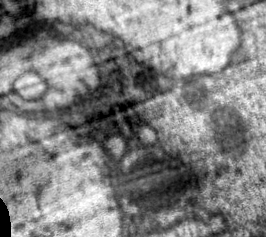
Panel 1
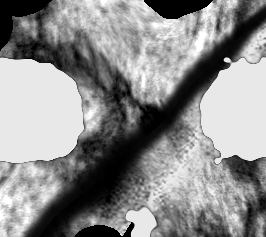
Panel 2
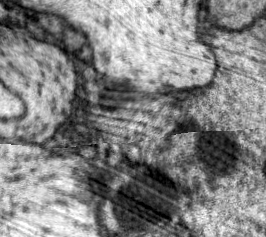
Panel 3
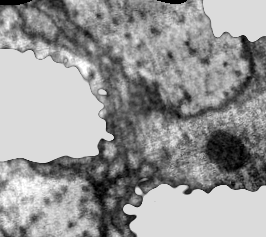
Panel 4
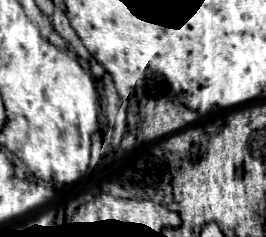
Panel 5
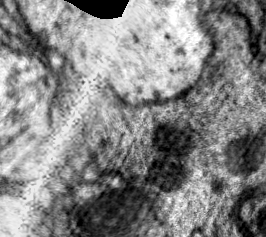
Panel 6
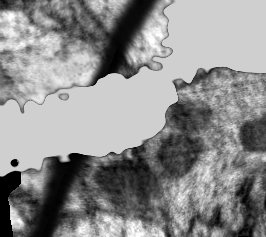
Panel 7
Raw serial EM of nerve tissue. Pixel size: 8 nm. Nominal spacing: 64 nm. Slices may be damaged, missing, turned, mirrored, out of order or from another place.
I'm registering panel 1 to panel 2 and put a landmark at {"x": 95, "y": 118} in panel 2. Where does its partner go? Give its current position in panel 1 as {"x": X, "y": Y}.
{"x": 92, "y": 70}

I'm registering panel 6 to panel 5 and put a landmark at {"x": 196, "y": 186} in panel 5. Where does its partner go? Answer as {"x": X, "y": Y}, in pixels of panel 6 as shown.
{"x": 178, "y": 204}

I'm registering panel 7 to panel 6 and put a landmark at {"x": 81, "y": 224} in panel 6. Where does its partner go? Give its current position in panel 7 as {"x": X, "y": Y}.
{"x": 98, "y": 186}

